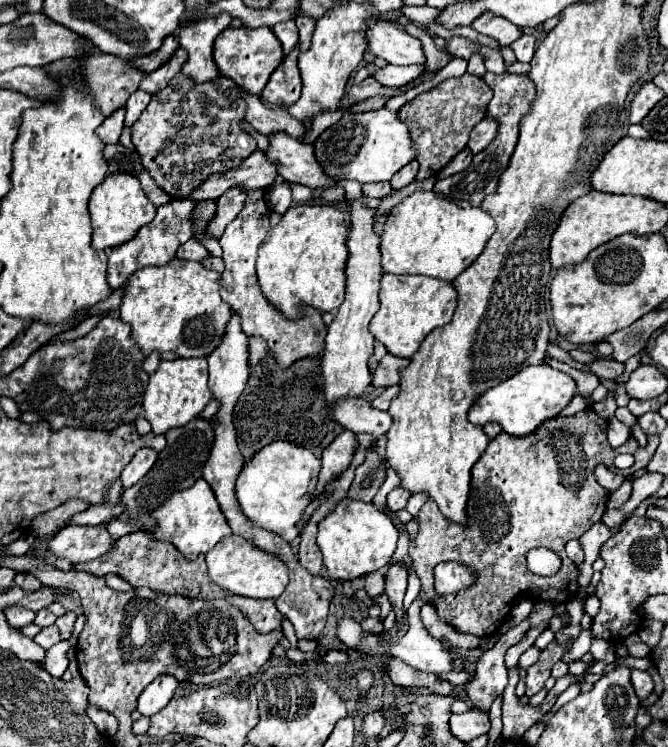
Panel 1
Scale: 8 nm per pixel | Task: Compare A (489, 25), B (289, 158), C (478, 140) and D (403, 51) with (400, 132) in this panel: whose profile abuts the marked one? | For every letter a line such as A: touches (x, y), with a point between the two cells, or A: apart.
A: apart
B: touches (320, 165)
C: apart
D: apart

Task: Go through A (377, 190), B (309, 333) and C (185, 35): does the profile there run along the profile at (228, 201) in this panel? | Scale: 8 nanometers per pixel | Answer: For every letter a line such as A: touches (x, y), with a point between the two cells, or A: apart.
A: apart
B: touches (236, 216)
C: apart

